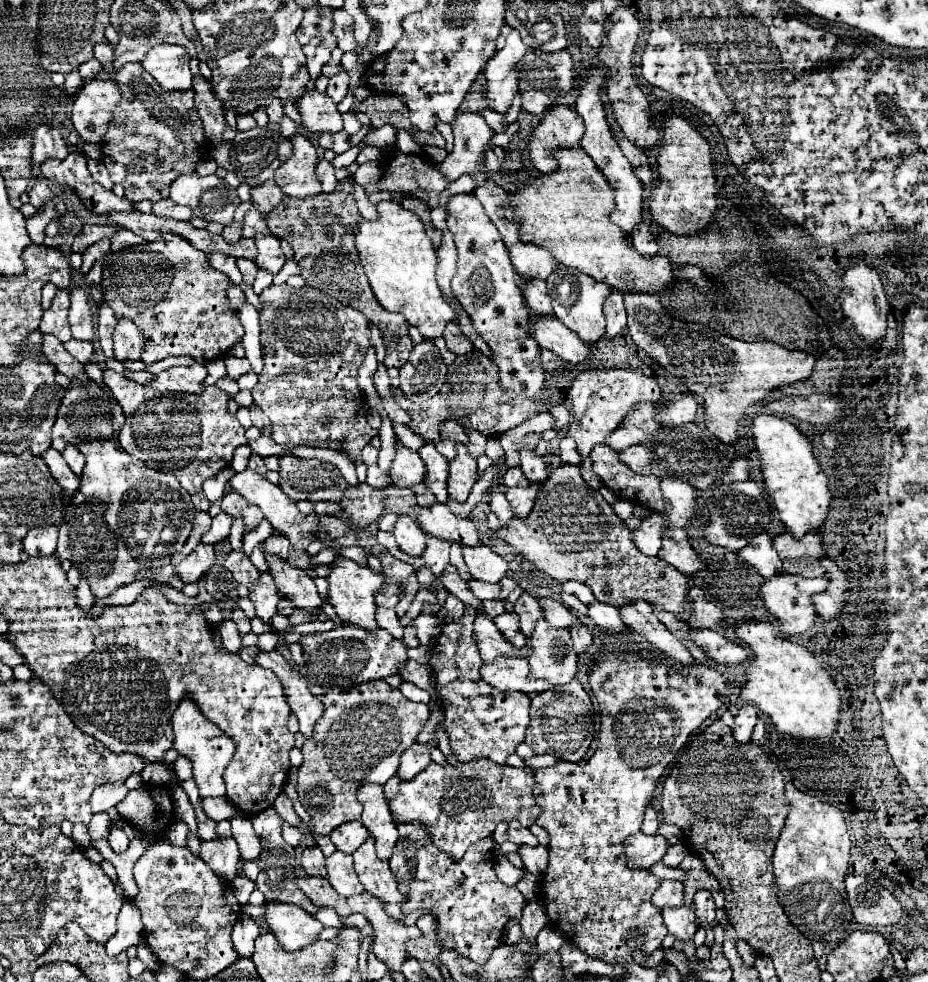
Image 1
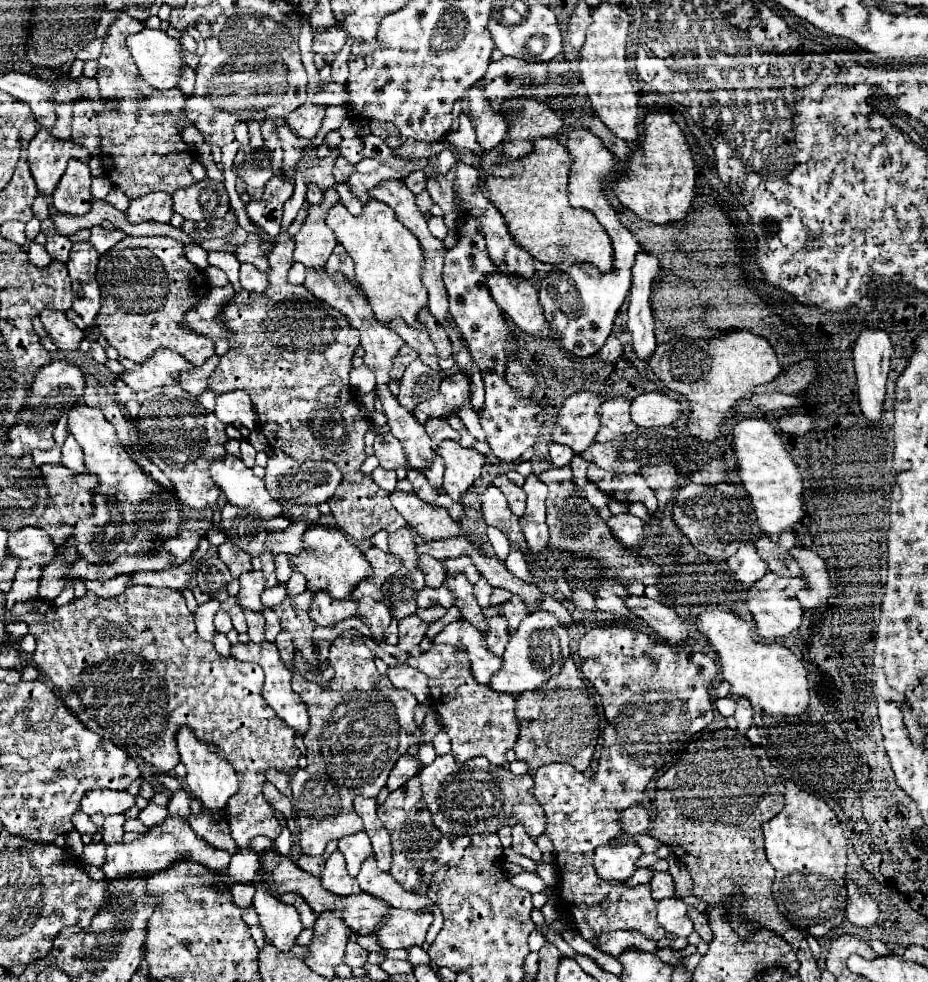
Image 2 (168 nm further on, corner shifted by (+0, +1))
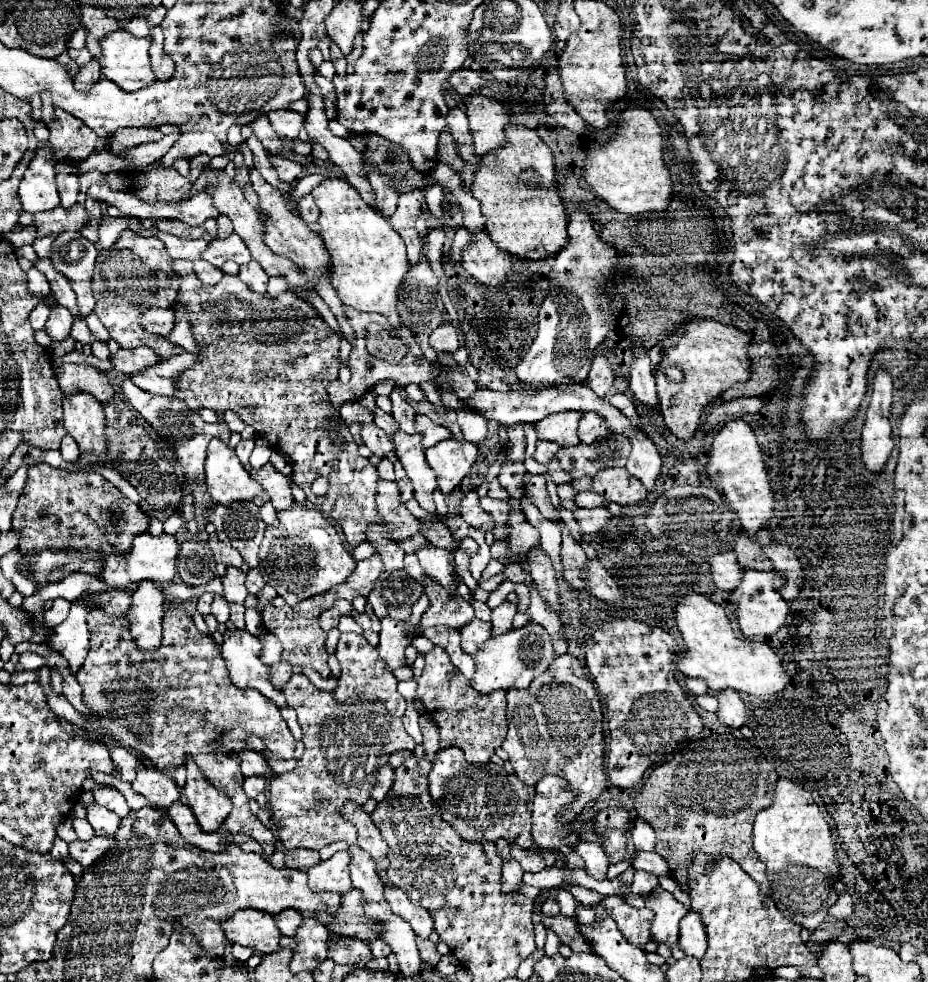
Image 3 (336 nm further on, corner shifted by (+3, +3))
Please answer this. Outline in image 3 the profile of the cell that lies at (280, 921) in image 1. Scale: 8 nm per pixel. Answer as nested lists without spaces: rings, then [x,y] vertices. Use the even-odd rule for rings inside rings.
[[[244,908],[234,912],[226,922],[222,922],[224,934],[242,946],[250,946],[262,954],[276,952],[280,948],[282,934],[278,932],[274,916],[254,908]]]

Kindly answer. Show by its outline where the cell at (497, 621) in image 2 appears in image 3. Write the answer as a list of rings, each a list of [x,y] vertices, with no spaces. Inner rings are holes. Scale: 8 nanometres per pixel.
[[[474,618],[470,624],[466,624],[462,628],[462,650],[470,656],[474,656],[474,652],[478,652],[478,648],[492,636],[492,624],[490,622],[482,622],[478,618]]]

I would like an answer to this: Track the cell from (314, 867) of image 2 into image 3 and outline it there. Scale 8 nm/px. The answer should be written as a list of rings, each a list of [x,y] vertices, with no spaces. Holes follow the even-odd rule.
[[[288,850],[286,852],[286,866],[306,870],[320,864],[320,854],[316,850]]]

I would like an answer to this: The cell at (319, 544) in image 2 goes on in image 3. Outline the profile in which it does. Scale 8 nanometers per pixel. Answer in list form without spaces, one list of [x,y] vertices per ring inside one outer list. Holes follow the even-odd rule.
[[[296,503],[286,512],[278,512],[278,518],[280,526],[268,526],[264,532],[258,552],[258,568],[264,580],[276,588],[288,606],[294,606],[314,594],[328,592],[354,572],[356,560],[346,550],[340,534],[320,511]]]

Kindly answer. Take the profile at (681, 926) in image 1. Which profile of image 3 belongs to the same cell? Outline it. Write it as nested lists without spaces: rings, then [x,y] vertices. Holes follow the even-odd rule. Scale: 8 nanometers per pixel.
[[[656,888],[648,898],[646,906],[654,910],[654,922],[652,922],[652,936],[658,942],[666,942],[670,946],[678,944],[678,922],[688,912],[670,892]]]

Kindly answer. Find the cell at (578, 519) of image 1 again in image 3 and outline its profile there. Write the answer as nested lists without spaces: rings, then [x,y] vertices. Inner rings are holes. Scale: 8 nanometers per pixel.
[[[530,476],[528,478],[528,484],[526,484],[526,490],[530,492],[534,504],[538,506],[538,510],[542,512],[544,518],[548,520],[554,520],[556,524],[560,524],[560,512],[558,508],[550,502],[550,496],[548,496],[548,490],[546,490],[546,480],[544,476]]]

